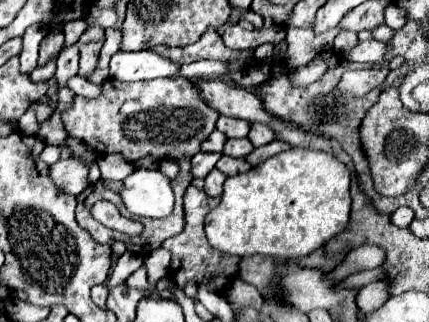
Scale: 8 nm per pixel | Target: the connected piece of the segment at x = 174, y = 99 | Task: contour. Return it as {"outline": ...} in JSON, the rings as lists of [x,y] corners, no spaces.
{"outline":[[[107,78],[99,98],[91,100],[77,96],[73,108],[63,114],[67,132],[91,146],[95,154],[121,154],[133,164],[145,156],[155,160],[191,158],[199,152],[201,142],[215,130],[217,118],[219,112],[205,102],[197,84],[187,78],[157,78],[139,82]]]}

